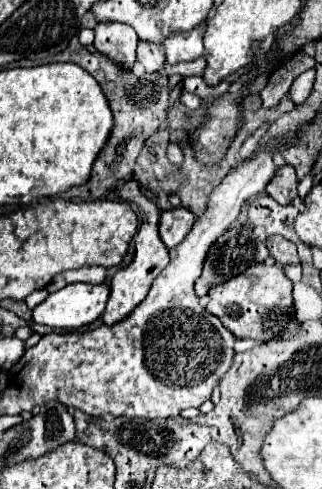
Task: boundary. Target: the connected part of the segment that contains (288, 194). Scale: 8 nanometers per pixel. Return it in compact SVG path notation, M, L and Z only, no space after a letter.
M284 164L280 170L276 170L274 178L266 186L266 192L278 202L278 204L290 204L298 198L298 178L292 166Z

